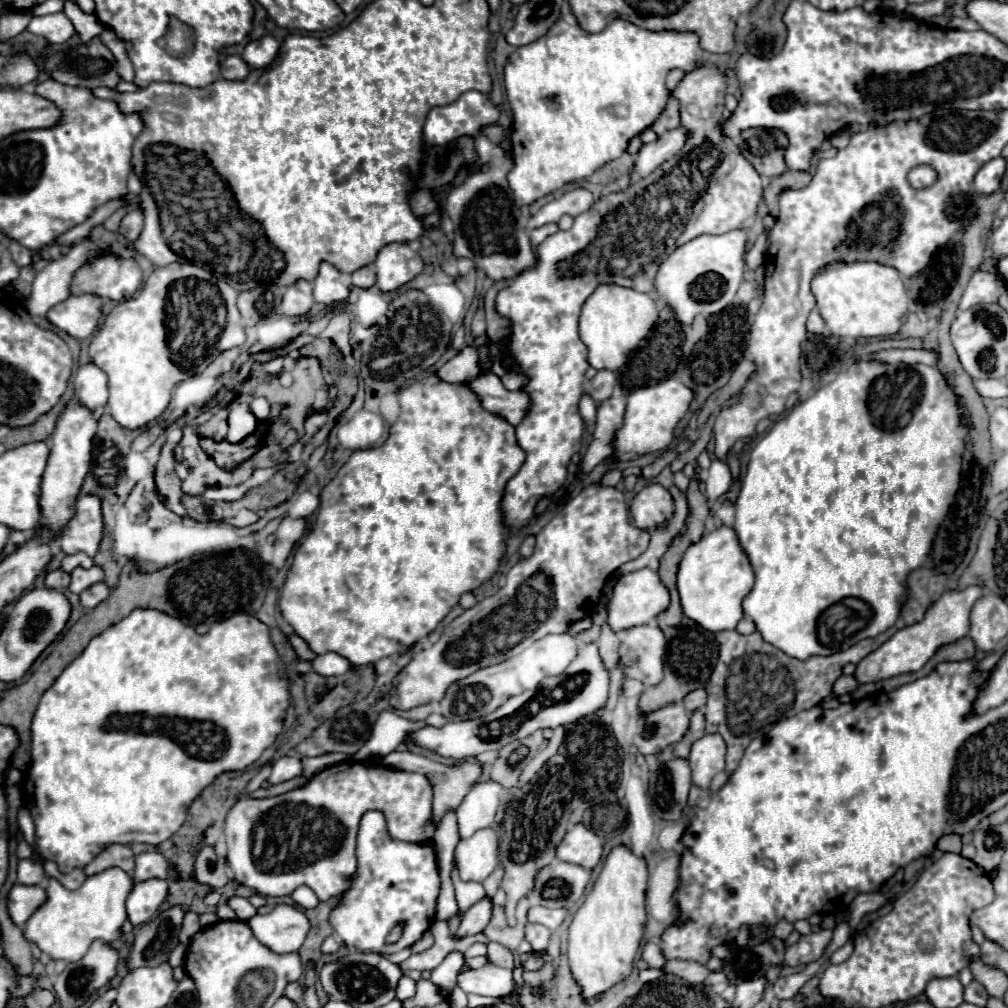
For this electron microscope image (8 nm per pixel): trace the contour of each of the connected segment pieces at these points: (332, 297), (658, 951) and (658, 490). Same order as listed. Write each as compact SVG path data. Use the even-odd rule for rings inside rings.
M322 262L320 274L314 282L316 282L316 296L314 298L316 298L316 302L320 302L324 306L332 306L332 304L344 302L348 298L350 290L342 284L340 272L328 262Z
M648 942L648 944L644 946L644 956L642 956L642 962L640 962L640 966L662 968L666 962L668 962L668 958L664 956L662 948L660 948L656 942Z
M660 484L644 486L630 506L634 524L642 530L654 530L664 526L674 516L674 498Z

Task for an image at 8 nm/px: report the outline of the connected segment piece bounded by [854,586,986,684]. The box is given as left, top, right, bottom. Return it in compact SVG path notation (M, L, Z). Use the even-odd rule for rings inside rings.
M968 586L966 590L944 592L940 596L940 600L930 606L930 610L926 612L922 622L898 630L878 650L874 650L866 658L862 658L856 666L856 674L854 674L856 680L862 684L864 682L880 682L880 680L894 678L898 674L920 670L938 652L938 648L946 646L946 644L954 644L960 638L968 636L968 632L970 632L970 610L972 610L974 602L980 600L984 594L986 594L986 590L982 586Z

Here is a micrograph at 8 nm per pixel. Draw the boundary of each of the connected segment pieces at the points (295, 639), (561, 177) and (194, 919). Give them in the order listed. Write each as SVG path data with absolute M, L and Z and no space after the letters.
M292 634L292 636L288 636L288 642L292 644L292 648L294 648L294 652L296 652L296 658L298 658L298 660L308 660L308 662L312 662L312 660L316 658L316 654L308 648L308 644L306 644L300 636Z
M622 18L612 20L598 34L570 28L558 20L544 38L516 48L504 68L504 86L512 110L510 156L514 162L506 178L514 192L514 202L518 206L532 204L568 182L588 178L602 164L620 158L630 138L652 126L662 114L670 98L666 74L674 68L684 68L684 72L696 70L700 64L704 64L704 50L694 32L650 32Z
M186 914L184 916L184 924L182 924L182 932L180 932L180 942L184 946L190 944L192 936L200 930L200 924L198 924L198 914Z

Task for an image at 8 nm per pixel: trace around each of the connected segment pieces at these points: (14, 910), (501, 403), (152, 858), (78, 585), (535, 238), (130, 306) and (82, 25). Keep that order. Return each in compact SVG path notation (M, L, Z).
M14 884L8 892L8 912L12 922L16 922L16 926L22 926L44 900L46 892L42 886Z
M492 372L480 374L468 386L478 394L482 406L488 412L506 418L512 426L518 426L524 420L524 414L530 410L530 394L524 390L506 390L502 380Z
M142 852L136 856L134 880L142 882L148 878L168 878L168 862L158 852Z
M94 566L94 568L90 568L90 570L76 568L70 576L72 576L70 590L72 590L74 594L80 594L80 592L84 592L88 586L94 586L96 582L102 582L102 580L104 580L104 572L102 572L102 568L98 568L98 566Z
M546 224L546 226L540 226L540 228L536 228L536 230L532 230L530 232L530 242L532 242L532 246L538 246L540 242L544 242L550 234L554 234L554 232L558 232L558 226L556 224Z
M174 262L156 268L146 280L144 288L130 300L120 302L104 320L104 326L90 342L90 358L108 374L108 412L126 430L138 430L160 418L172 398L172 390L182 380L202 372L210 358L242 346L246 340L244 324L236 308L238 292L224 280L218 280L212 270L190 264Z
M84 14L86 20L82 22L72 22L75 30L78 31L82 44L89 44L94 37L99 37L103 31L103 26L99 24L94 14Z

